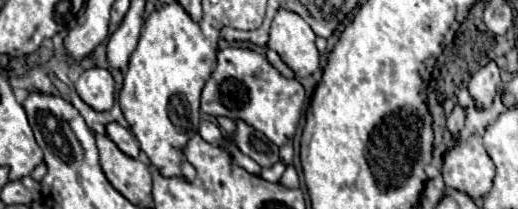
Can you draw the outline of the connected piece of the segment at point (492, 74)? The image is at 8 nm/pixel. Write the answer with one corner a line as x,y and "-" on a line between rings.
492,60
484,68
480,68
468,84
468,92
476,108
488,108
494,96
498,94
498,86
500,86
500,70
498,64

